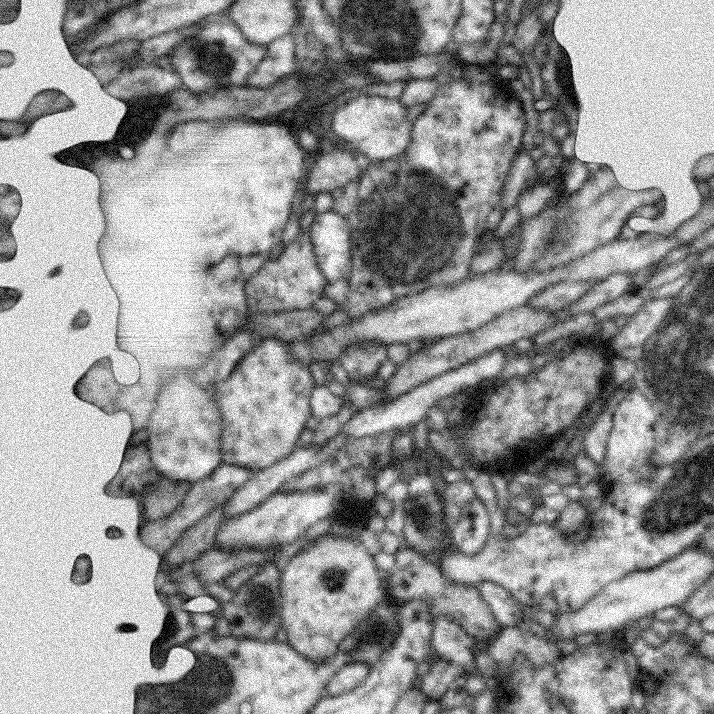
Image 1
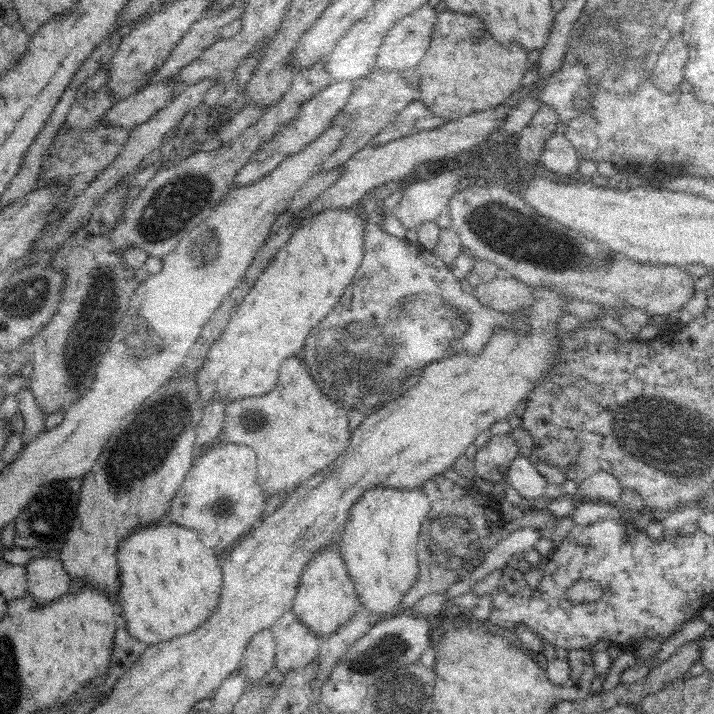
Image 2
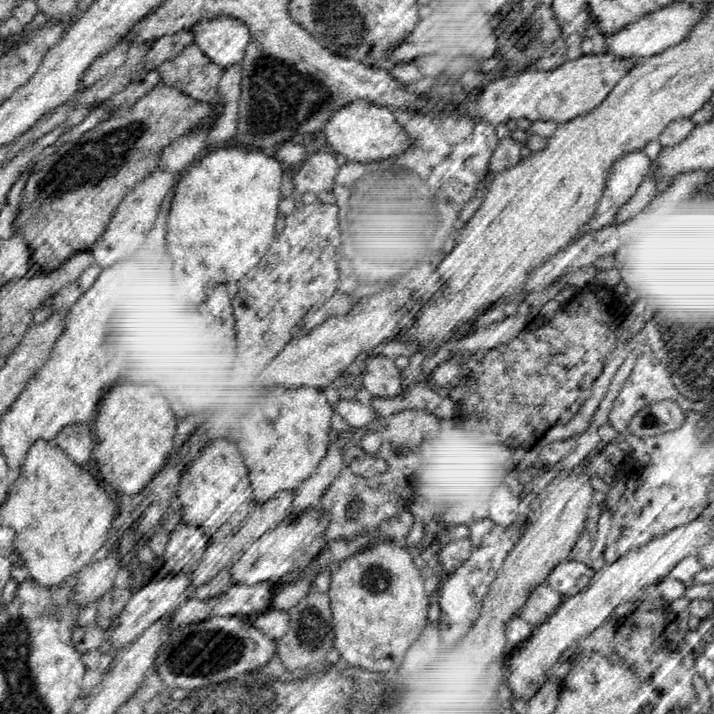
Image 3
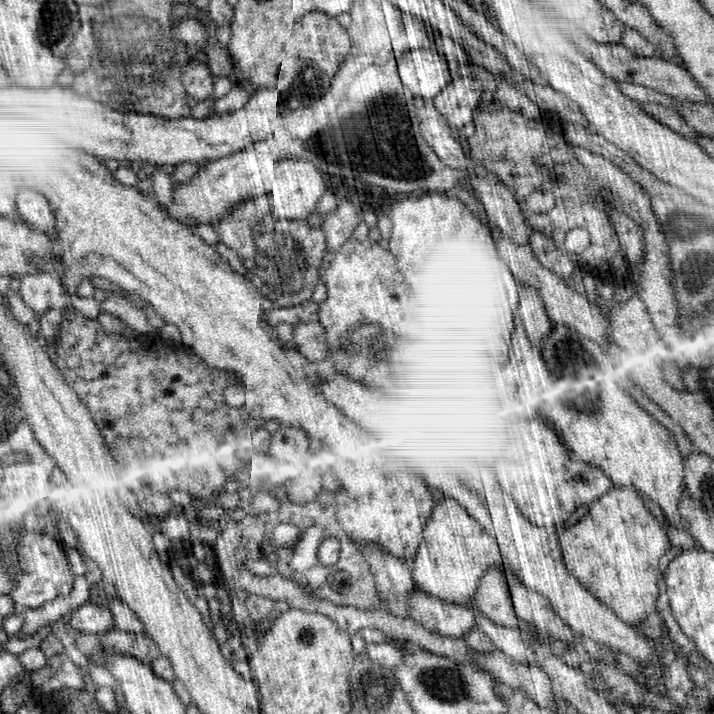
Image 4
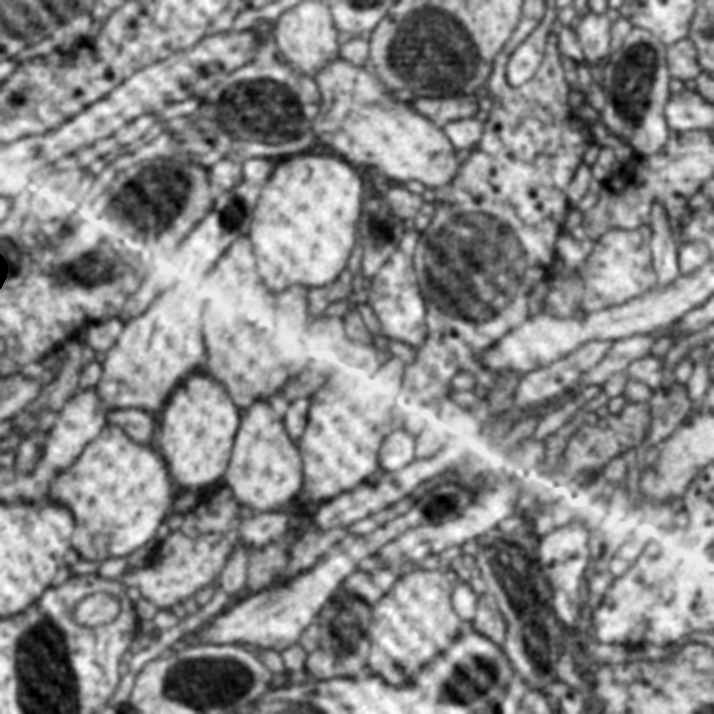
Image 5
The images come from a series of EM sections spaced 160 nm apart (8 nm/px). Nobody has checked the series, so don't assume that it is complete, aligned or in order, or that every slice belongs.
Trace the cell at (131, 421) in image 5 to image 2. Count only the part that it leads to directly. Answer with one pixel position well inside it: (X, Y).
(222, 500)

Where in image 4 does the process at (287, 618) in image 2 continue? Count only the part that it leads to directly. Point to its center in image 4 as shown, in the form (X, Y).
(450, 620)

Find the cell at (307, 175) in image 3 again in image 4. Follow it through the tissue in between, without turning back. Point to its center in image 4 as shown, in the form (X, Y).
(338, 226)

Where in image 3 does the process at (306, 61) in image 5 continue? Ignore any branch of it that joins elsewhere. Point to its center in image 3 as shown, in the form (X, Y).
(225, 40)

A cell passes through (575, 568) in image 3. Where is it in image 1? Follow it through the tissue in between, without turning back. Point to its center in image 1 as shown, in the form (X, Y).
(508, 613)

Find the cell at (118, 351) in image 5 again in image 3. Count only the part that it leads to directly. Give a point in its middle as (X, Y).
(99, 330)

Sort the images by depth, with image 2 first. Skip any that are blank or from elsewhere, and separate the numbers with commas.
2, 4, 3, 1, 5

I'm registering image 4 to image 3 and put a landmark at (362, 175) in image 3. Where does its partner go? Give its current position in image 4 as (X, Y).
(309, 216)

